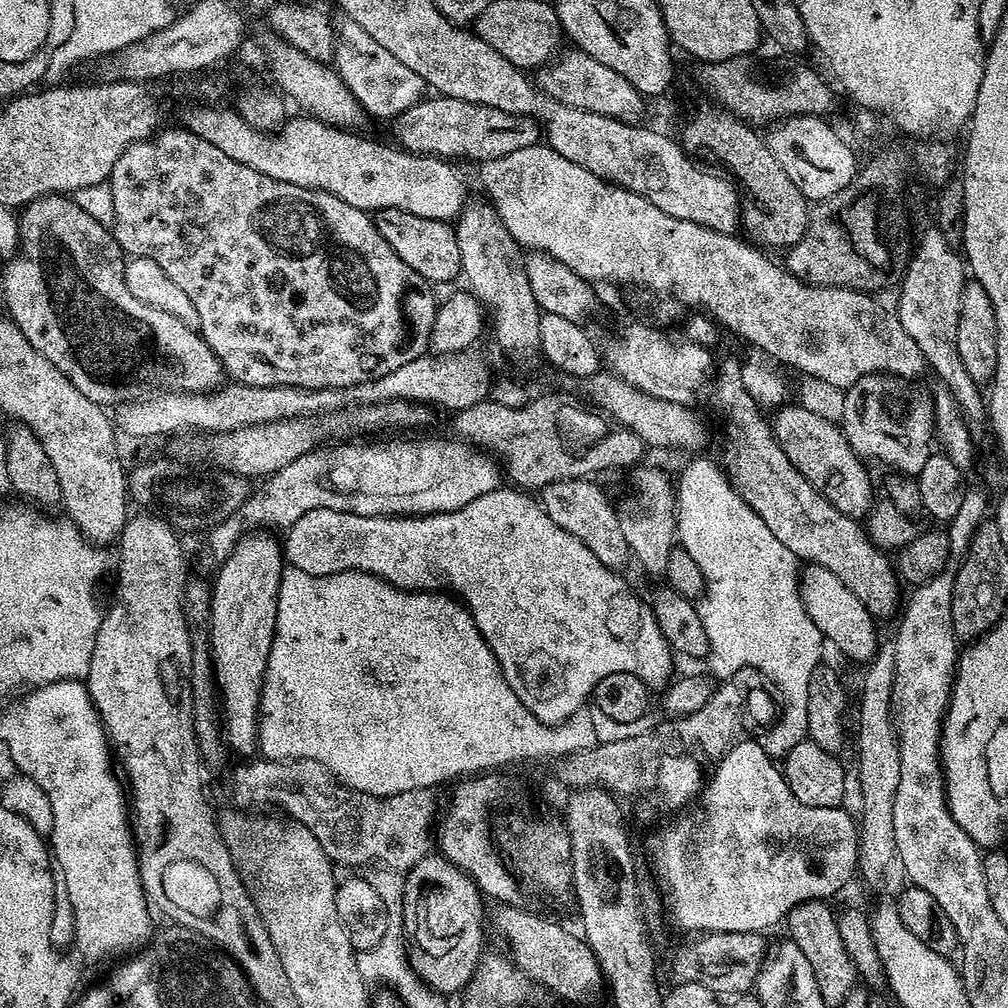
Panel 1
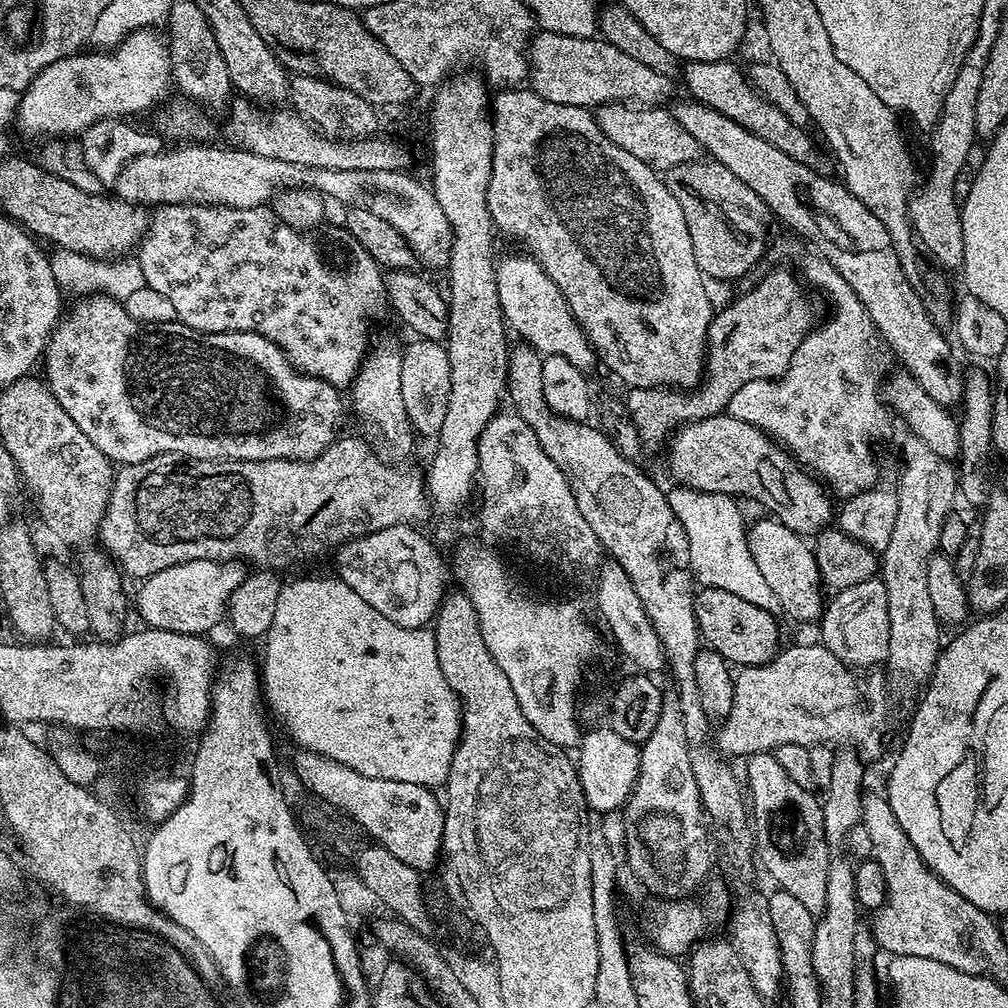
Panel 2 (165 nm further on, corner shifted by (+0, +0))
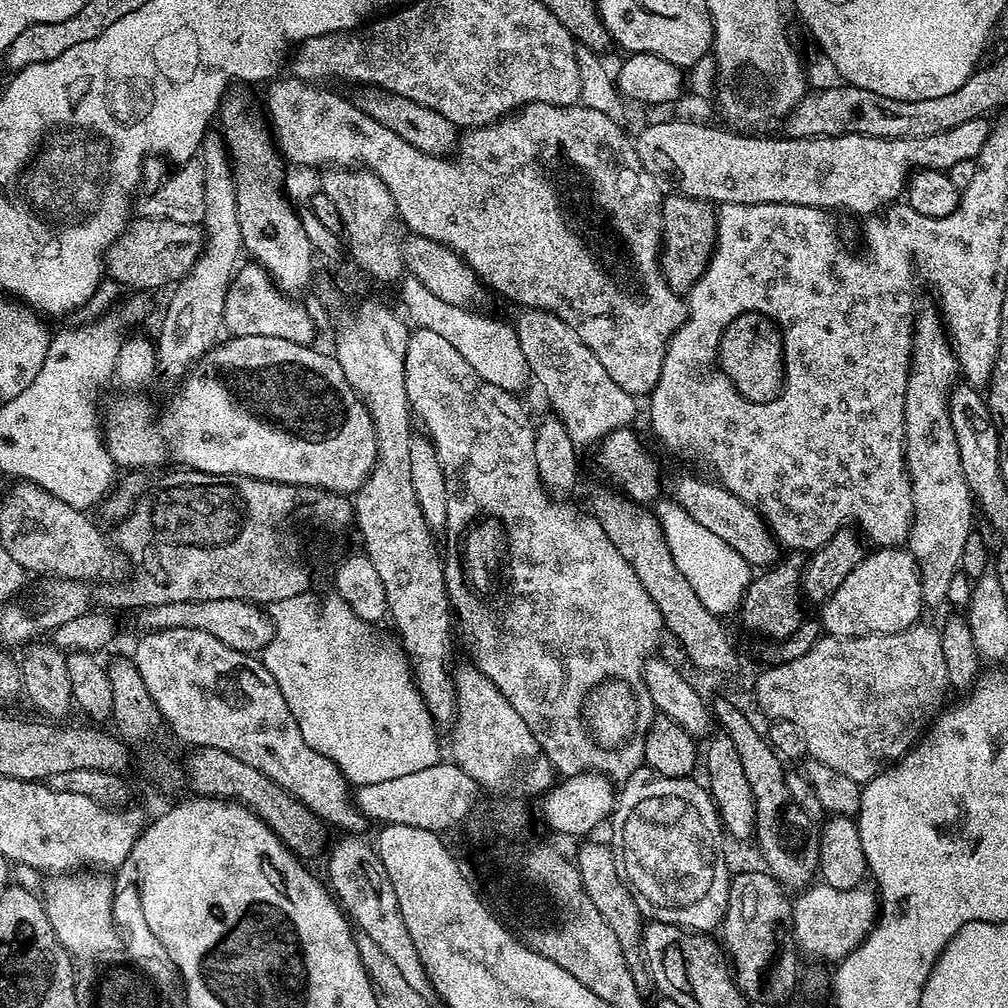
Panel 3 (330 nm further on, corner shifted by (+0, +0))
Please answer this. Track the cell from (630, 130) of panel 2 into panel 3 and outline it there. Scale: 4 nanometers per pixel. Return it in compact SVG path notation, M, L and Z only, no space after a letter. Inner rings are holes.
M988 116L970 118L970 122L962 122L962 126L954 126L950 130L942 130L942 134L930 134L926 138L906 138L905 140L887 140L886 138L874 138L873 136L863 136L862 134L846 134L845 136L803 136L802 138L779 138L775 140L772 136L762 134L741 134L736 130L724 128L711 128L708 124L695 124L692 120L660 120L657 124L652 124L649 128L644 128L640 132L640 137L635 137L636 153L638 158L646 166L646 170L657 177L673 176L681 193L685 196L693 196L695 200L707 200L713 205L722 204L797 204L798 206L810 206L811 208L845 208L848 212L857 212L860 218L867 218L879 213L893 202L899 201L905 195L908 187L908 177L913 172L929 168L935 172L947 172L950 166L955 166L957 162L975 160L976 155L986 146L986 138L992 133L992 124Z

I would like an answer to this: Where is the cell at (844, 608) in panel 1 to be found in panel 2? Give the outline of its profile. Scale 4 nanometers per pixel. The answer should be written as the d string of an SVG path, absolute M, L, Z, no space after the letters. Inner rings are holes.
M775 518L751 521L747 529L748 545L754 562L758 562L758 570L770 590L774 590L774 598L779 611L785 612L792 620L819 621L824 614L826 603L825 589L822 587L818 562L815 561L813 545L805 537Z

